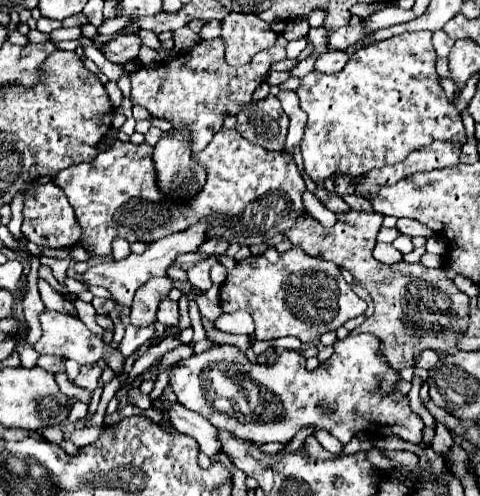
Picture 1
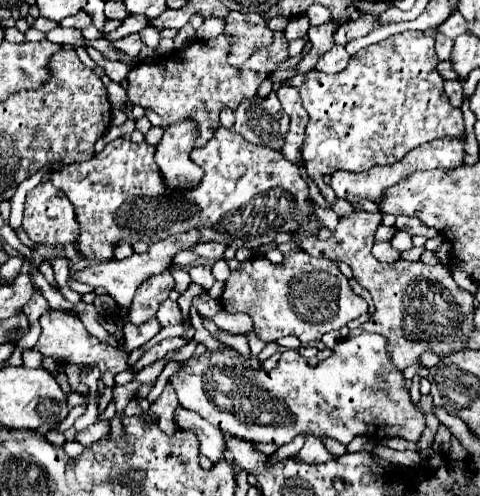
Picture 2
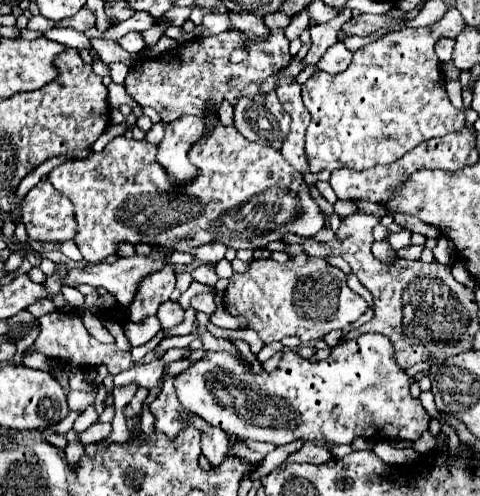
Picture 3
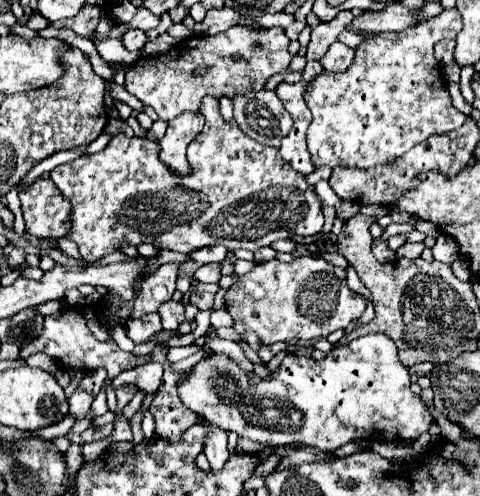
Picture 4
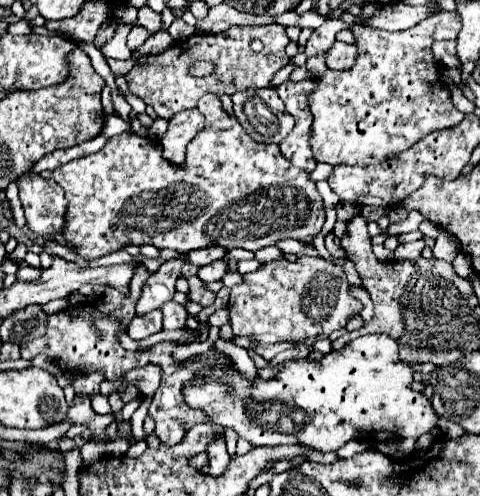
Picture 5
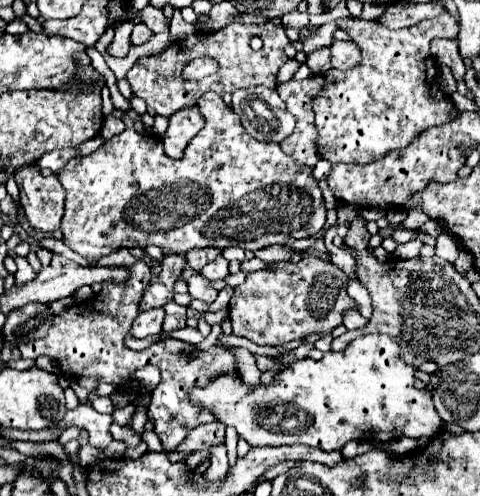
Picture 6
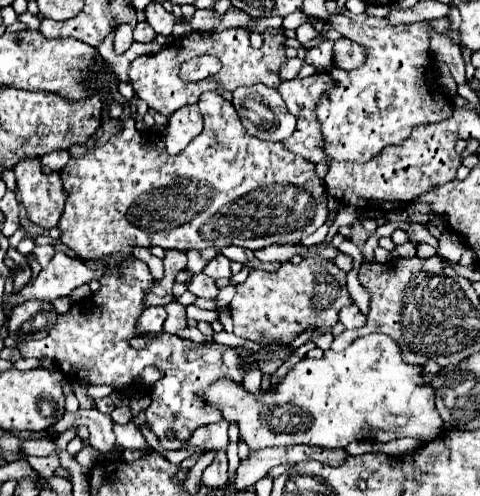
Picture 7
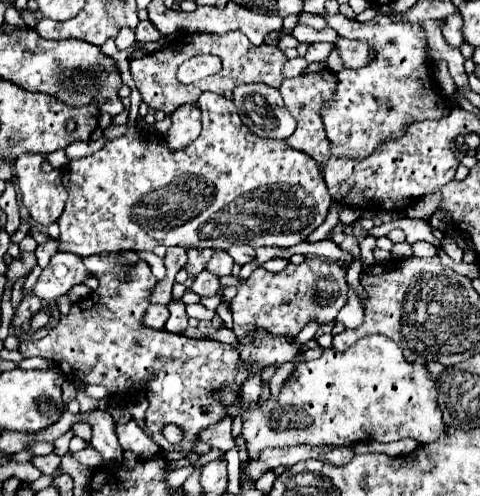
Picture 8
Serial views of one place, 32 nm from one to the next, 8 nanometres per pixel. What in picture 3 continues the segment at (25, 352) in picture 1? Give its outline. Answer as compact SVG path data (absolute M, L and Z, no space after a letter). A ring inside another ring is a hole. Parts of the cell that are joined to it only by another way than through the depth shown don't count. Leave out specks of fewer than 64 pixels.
M28 354L28 356L24 356L24 360L22 360L26 366L30 366L30 368L42 368L42 370L48 370L48 372L52 372L52 366L50 366L50 362L48 362L48 358L44 356L44 354Z

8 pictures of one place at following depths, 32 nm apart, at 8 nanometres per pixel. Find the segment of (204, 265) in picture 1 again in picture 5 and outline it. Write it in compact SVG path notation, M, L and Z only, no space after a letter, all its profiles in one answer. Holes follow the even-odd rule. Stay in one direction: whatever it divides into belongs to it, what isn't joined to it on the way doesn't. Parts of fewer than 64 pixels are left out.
M216 260L212 264L206 264L198 270L198 276L204 280L204 282L214 282L214 280L222 280L224 274L228 272L228 264L226 260Z

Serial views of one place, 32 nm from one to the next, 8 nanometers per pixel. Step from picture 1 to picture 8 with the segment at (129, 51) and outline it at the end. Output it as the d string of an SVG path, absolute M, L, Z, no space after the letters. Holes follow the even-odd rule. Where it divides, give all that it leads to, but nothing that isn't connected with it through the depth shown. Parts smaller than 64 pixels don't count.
M142 20L136 28L136 40L138 42L158 42L162 38L160 30L150 22L150 20Z

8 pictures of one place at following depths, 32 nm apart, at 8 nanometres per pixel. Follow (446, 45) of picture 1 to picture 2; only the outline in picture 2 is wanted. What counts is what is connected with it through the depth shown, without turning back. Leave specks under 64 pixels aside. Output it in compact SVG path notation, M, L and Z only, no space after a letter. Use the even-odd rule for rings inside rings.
M436 36L436 54L440 60L450 60L450 52L452 52L454 40L446 38L446 36Z

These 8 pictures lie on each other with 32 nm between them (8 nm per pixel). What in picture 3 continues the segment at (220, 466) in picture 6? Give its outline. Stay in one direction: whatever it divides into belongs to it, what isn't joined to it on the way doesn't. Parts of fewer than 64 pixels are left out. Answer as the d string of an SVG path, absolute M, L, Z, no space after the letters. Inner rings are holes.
M184 412L184 418L188 418L188 416L190 416L190 424L204 432L202 454L208 458L212 468L218 468L224 462L224 458L228 456L228 434L222 428L216 428L212 424L208 424L200 416Z

